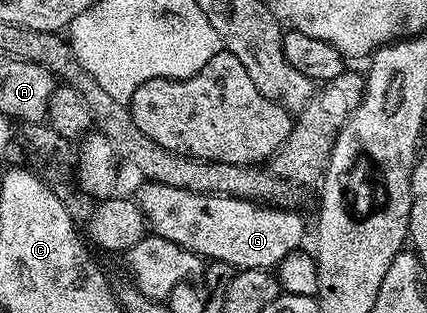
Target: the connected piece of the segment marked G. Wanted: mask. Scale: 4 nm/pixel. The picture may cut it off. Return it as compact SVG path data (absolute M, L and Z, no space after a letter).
M156 181L140 186L137 200L154 236L177 243L204 259L230 265L232 270L274 270L302 246L303 217L295 209L221 197L218 193L194 193Z

